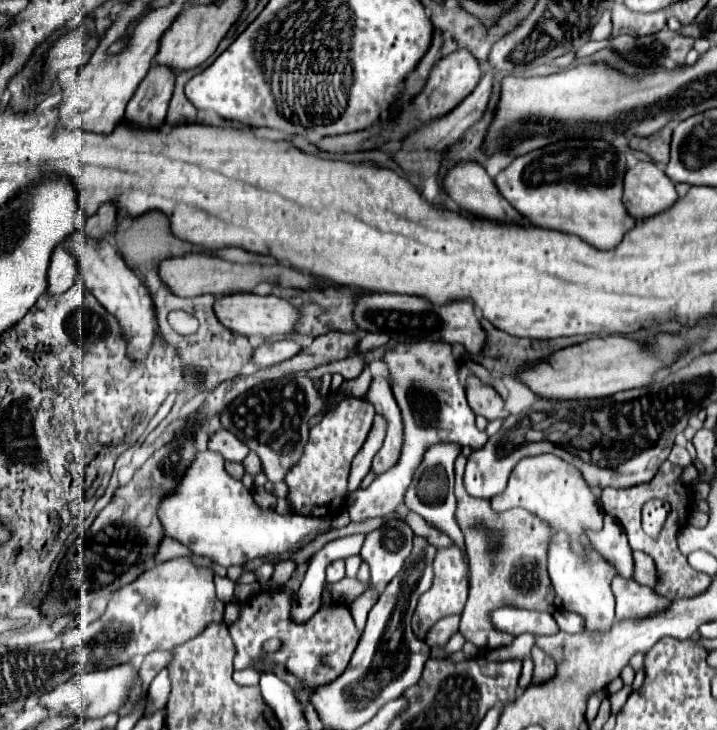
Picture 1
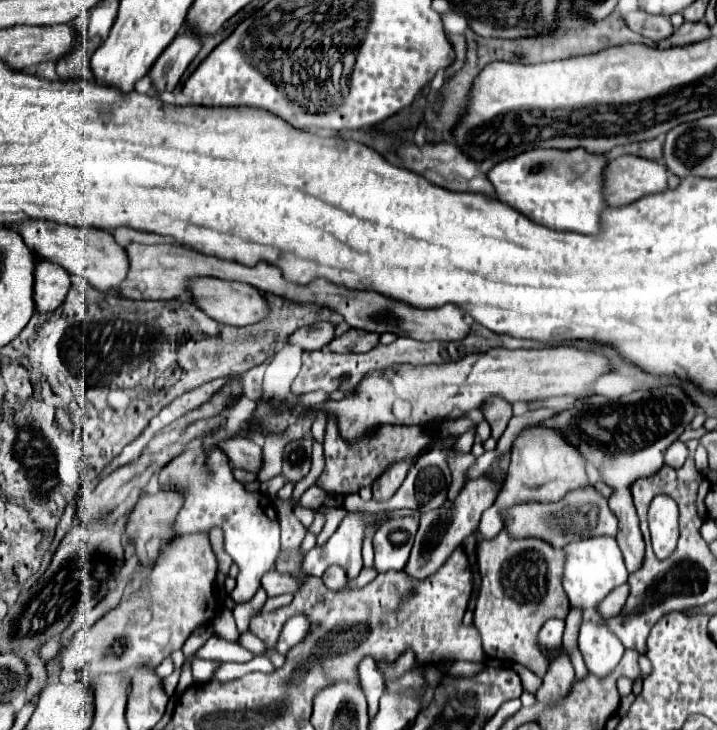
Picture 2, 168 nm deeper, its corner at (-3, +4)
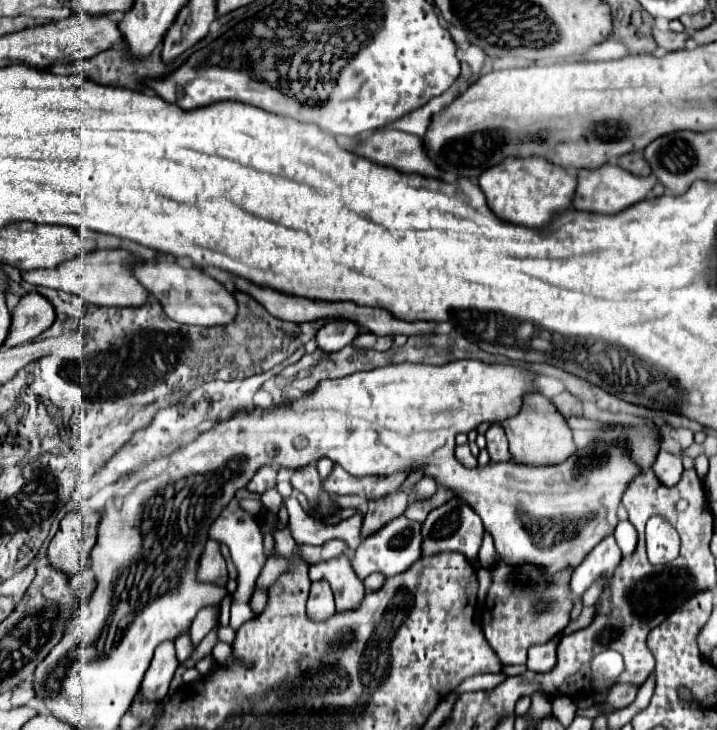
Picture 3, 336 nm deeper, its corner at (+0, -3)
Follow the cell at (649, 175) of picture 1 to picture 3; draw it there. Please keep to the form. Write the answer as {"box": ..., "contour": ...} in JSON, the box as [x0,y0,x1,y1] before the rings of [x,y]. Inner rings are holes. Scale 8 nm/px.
{"box":[574,163,656,213],"contour":[[[606,163],[600,169],[582,169],[578,171],[578,187],[576,187],[576,197],[574,197],[574,209],[580,211],[590,211],[590,213],[620,213],[622,209],[646,199],[656,185],[656,177],[638,177],[632,175],[630,171],[624,171],[618,165]]]}

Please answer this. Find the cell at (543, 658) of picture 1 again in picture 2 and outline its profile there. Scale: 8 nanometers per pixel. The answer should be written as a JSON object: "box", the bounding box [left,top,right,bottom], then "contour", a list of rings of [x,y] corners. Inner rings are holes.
{"box":[535,651,575,704],"contour":[[[564,651],[561,656],[557,656],[557,660],[549,666],[545,678],[543,678],[543,684],[541,688],[537,690],[535,698],[539,702],[545,702],[545,704],[557,704],[573,686],[575,680],[575,670],[573,664],[571,664],[571,658],[569,654]]]}

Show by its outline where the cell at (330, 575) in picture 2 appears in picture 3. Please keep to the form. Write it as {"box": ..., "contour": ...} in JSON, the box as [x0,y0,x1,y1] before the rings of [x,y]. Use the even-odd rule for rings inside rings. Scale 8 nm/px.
{"box":[308,581,334,621],"contour":[[[314,581],[308,597],[308,617],[312,621],[324,621],[334,613],[334,595],[328,581]]]}

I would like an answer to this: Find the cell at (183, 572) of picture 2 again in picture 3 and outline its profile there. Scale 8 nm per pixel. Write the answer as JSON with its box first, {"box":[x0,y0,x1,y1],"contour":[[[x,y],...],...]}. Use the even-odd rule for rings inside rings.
{"box":[196,539,228,585],"contour":[[[208,539],[200,559],[198,559],[198,569],[196,569],[196,581],[204,583],[216,583],[216,585],[226,585],[228,581],[228,571],[226,571],[226,561],[220,555],[220,545],[214,539]]]}

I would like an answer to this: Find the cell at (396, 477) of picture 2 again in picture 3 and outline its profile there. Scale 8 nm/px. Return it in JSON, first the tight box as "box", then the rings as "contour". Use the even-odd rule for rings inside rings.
{"box":[362,489,408,537],"contour":[[[396,489],[394,493],[388,493],[382,499],[370,501],[368,511],[364,513],[364,521],[362,521],[362,537],[376,533],[380,527],[384,527],[392,519],[400,517],[404,513],[406,505],[408,505],[408,497],[406,497],[404,489]]]}

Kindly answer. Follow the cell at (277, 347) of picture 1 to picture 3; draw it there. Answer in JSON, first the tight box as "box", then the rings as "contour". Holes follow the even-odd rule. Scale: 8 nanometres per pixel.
{"box":[316,321,358,353],"contour":[[[332,321],[332,323],[326,323],[316,333],[316,343],[318,343],[318,349],[334,353],[334,351],[340,351],[342,347],[350,345],[356,335],[358,335],[356,323],[352,323],[352,321]]]}

